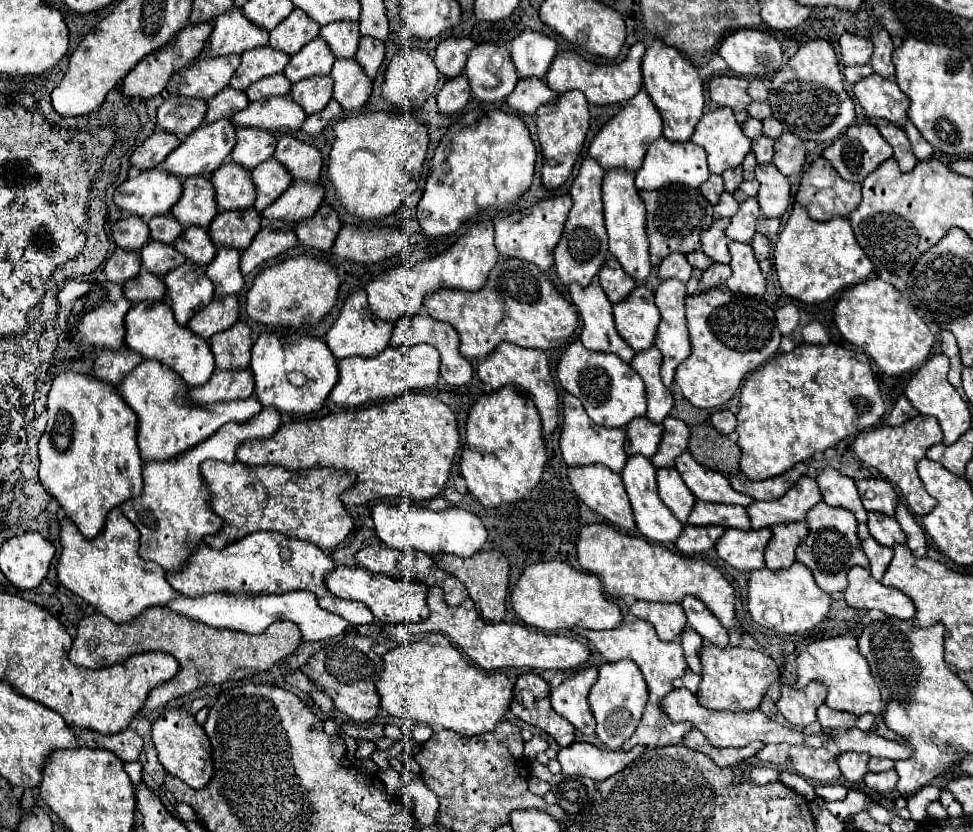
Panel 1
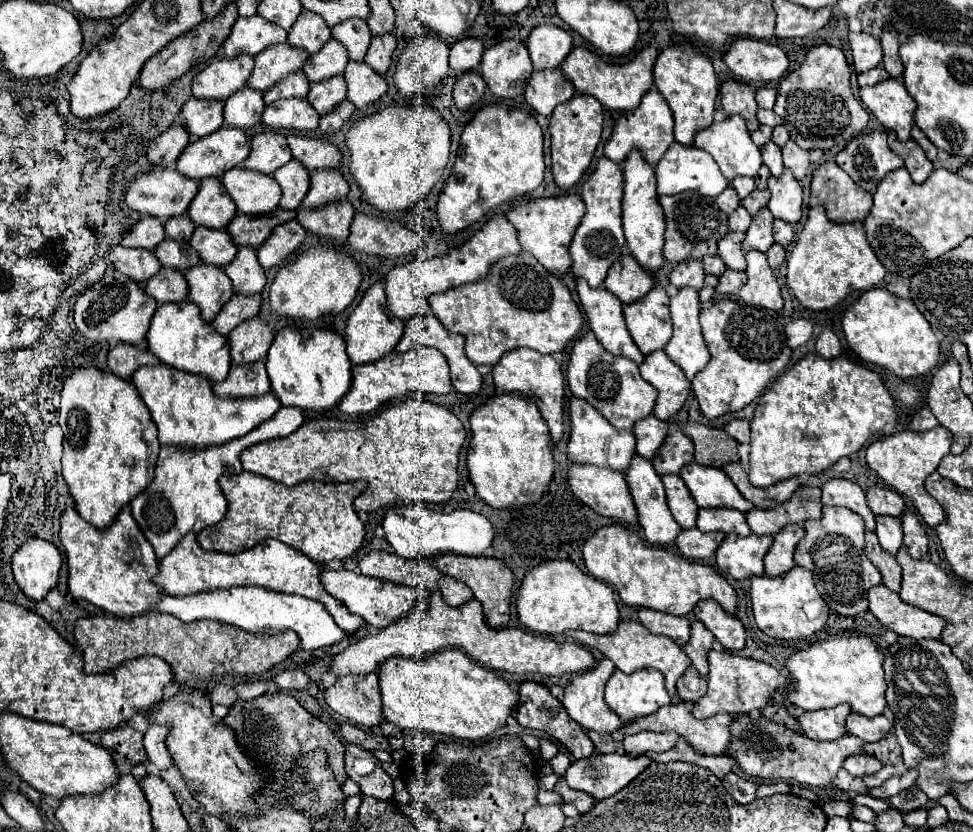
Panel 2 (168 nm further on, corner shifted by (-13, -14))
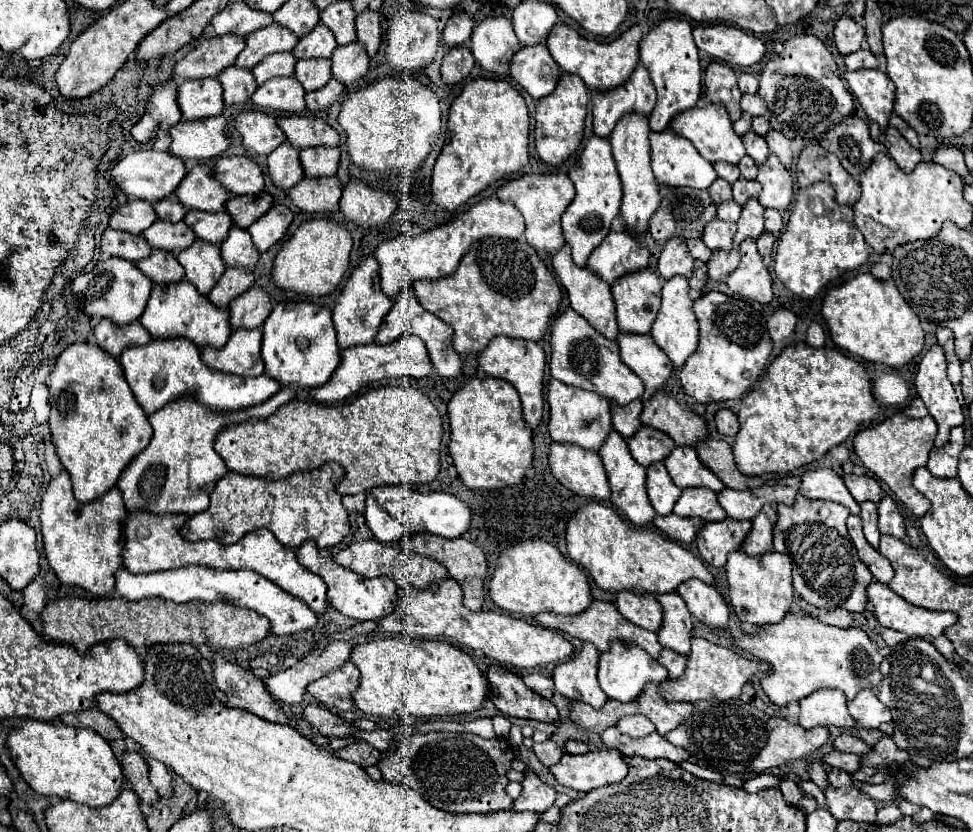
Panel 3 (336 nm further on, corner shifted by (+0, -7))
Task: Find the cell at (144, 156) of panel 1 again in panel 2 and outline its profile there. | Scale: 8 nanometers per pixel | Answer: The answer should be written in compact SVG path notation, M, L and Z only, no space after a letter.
M175 124L149 144L147 158L155 166L169 166L179 158L179 154L187 144L189 144L189 132L181 124Z

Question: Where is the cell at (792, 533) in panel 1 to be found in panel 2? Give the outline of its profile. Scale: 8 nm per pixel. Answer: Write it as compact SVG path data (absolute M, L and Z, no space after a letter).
M787 524L783 532L777 532L773 536L773 546L769 548L765 556L765 574L767 576L783 576L787 570L793 568L793 550L797 542L805 536L803 526L799 524Z

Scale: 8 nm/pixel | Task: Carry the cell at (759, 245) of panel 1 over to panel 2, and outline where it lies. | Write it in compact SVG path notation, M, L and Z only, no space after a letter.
M773 244L773 246L765 252L765 256L767 256L767 260L769 260L769 266L771 266L773 270L779 270L779 268L783 266L783 262L785 262L785 248L783 248L781 244Z

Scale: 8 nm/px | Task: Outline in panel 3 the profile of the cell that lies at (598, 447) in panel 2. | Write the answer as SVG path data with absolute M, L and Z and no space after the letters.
M556 379L548 385L548 403L550 403L550 437L556 443L572 443L586 451L600 451L604 441L612 431L610 421L610 403L590 391L568 387Z

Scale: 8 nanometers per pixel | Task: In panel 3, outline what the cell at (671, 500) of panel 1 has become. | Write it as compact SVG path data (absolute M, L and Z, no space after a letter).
M652 463L648 467L646 489L648 489L650 503L652 503L652 507L656 509L658 515L670 515L678 497L680 497L680 493L682 493L674 485L674 481L670 479L664 463Z

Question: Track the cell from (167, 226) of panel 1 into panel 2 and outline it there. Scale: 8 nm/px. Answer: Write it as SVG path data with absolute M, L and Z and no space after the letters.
M187 214L165 222L165 234L177 242L189 242L193 230L195 230L195 224L191 224L191 218Z

